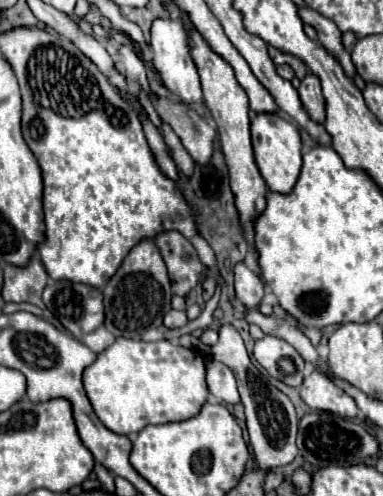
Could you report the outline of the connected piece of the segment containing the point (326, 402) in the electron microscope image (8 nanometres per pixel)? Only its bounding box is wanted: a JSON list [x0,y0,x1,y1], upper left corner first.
[300,371,358,417]

